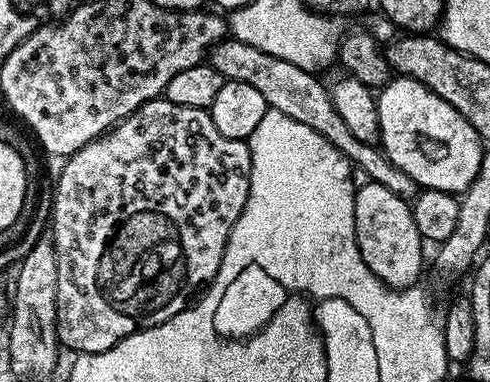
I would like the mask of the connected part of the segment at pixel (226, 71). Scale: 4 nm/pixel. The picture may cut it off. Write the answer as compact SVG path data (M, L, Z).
M228 37L218 43L208 56L209 66L215 67L226 81L244 81L244 85L252 85L264 97L267 108L284 113L284 117L292 117L292 121L300 121L300 125L308 125L308 129L316 129L340 153L350 160L359 172L368 174L372 183L384 185L384 189L392 189L396 197L413 201L420 190L416 181L404 173L404 169L396 169L392 161L386 156L381 146L373 143L361 143L352 137L348 125L344 125L340 113L336 113L336 105L332 105L327 84L322 84L313 71L305 71L290 61L281 60L266 53L263 49L256 49L246 42Z

